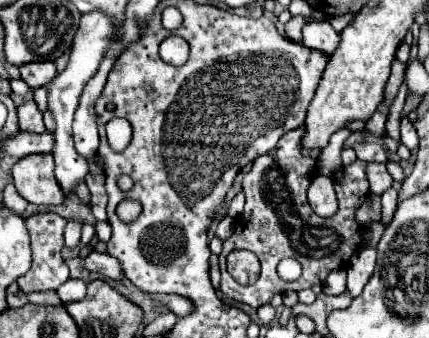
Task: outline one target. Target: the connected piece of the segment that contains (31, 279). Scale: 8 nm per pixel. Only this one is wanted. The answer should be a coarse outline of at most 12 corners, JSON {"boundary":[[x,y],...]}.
{"boundary":[[59,214],[27,220],[35,266],[17,280],[23,292],[57,290],[69,280],[61,258]]}

